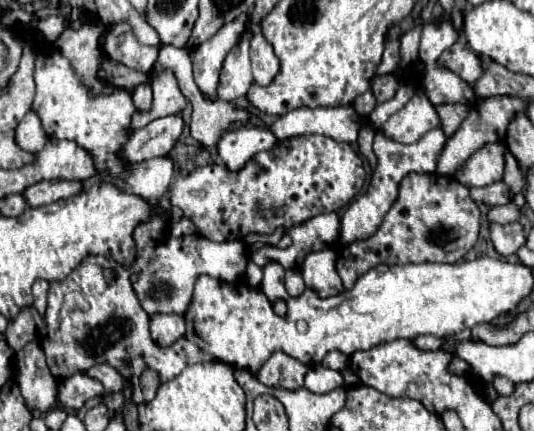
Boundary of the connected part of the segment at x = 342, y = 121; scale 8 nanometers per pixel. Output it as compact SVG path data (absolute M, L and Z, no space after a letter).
M352 106L296 108L270 126L278 140L302 134L322 134L338 142L356 142L360 128L362 116Z

